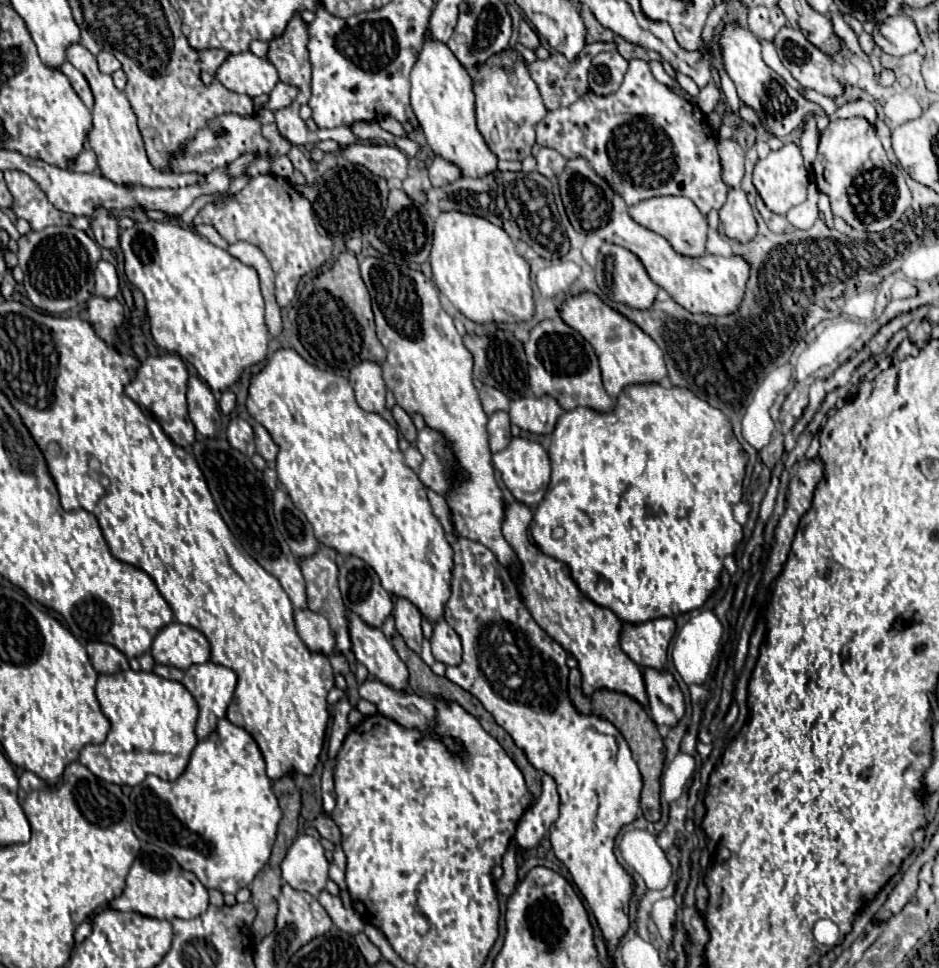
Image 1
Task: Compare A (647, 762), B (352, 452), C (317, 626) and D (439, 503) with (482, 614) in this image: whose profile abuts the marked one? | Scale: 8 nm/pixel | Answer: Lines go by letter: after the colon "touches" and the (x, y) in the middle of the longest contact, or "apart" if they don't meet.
A: touches (616, 729)
B: touches (450, 578)
C: apart
D: touches (453, 535)

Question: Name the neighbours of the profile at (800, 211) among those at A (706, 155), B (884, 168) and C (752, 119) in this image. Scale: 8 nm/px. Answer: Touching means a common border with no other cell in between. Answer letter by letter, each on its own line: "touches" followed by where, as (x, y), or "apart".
A: apart
B: touches (816, 185)
C: apart

